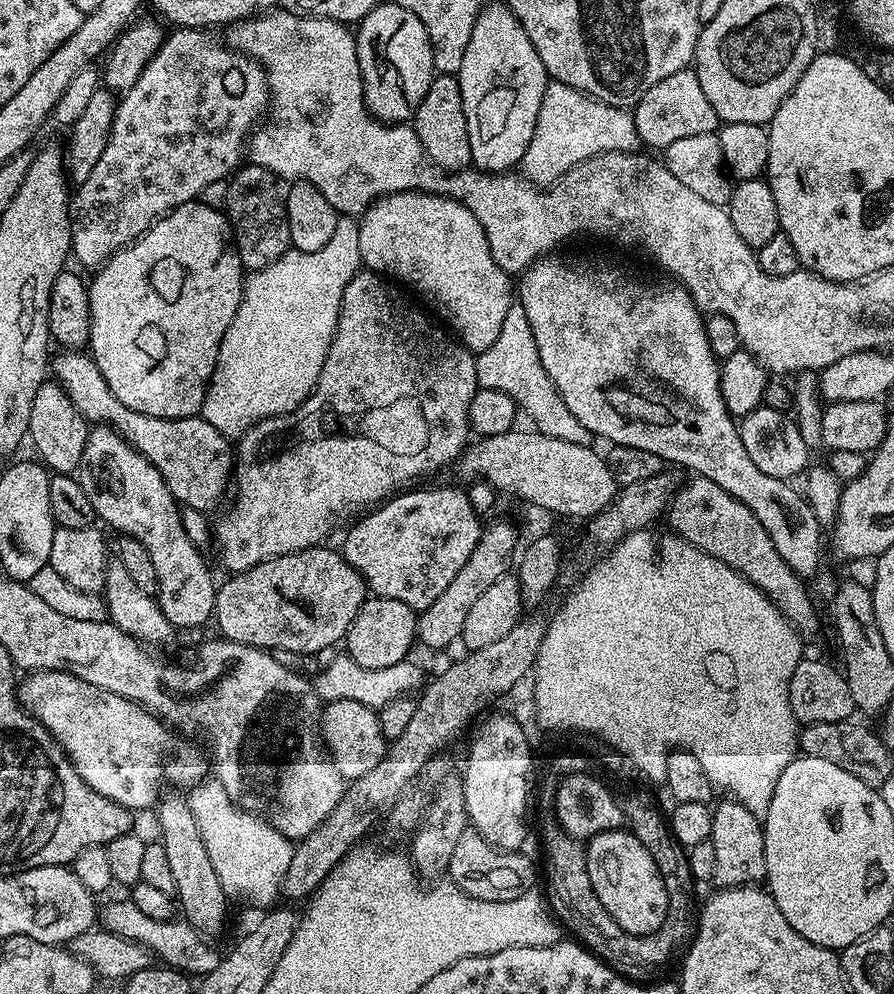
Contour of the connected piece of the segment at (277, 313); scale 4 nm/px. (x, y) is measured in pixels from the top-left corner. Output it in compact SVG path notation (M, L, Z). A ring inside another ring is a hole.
M340 218L330 242L320 250L314 253L286 251L282 258L270 262L270 266L255 269L245 279L240 305L220 343L216 369L199 411L223 436L239 438L260 420L293 412L314 390L336 333L344 288L362 268L359 233L360 226L355 219Z

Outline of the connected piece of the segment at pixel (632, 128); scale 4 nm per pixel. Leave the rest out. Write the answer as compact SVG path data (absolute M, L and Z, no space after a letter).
M549 82L542 94L542 106L538 110L534 138L530 138L530 146L526 146L526 154L521 158L518 168L533 184L547 186L591 156L597 156L603 152L635 152L639 144L640 135L636 129L636 118L629 109L615 108L565 84Z

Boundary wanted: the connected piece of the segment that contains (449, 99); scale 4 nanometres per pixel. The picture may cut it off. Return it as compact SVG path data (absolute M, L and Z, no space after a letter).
M437 75L432 81L426 98L418 106L414 127L428 159L436 163L445 173L462 172L472 164L470 134L466 126L466 114L462 110L462 90L456 76Z

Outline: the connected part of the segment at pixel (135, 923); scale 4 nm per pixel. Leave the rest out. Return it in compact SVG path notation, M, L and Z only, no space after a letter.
M130 898L112 900L105 908L103 905L102 927L106 932L113 932L122 938L130 938L130 942L138 942L143 948L148 949L153 957L160 959L161 956L164 959L161 961L167 967L174 968L177 972L183 972L192 978L203 978L206 974L210 974L210 970L214 970L214 966L218 966L222 958L222 952L219 952L214 945L207 944L208 940L187 920L150 918L150 914L142 914L142 910L138 910L138 906L134 906Z

